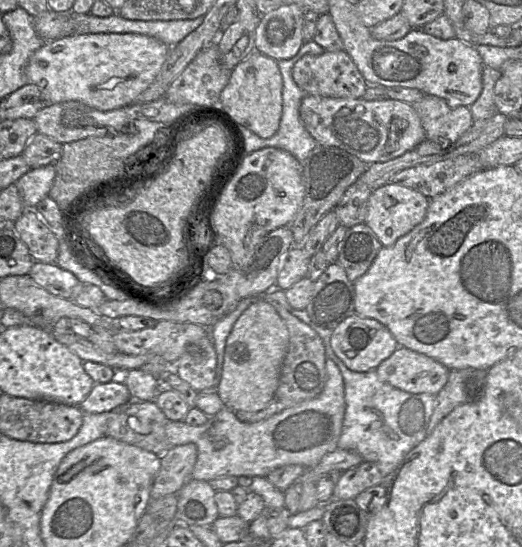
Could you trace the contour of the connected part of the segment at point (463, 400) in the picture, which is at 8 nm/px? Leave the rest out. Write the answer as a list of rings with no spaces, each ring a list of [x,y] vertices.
[[[476,369],[450,371],[447,383],[435,397],[426,436],[456,407],[480,401],[485,391],[486,374]]]

